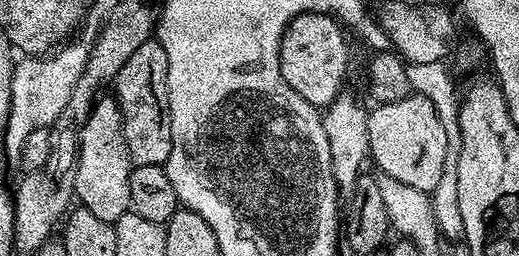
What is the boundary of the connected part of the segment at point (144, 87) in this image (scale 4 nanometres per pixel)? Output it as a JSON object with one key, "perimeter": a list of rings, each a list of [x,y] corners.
{"perimeter":[[[155,38],[143,42],[119,70],[115,99],[121,108],[121,125],[127,142],[129,160],[134,166],[164,166],[171,154],[171,114],[167,82],[167,50]]]}

